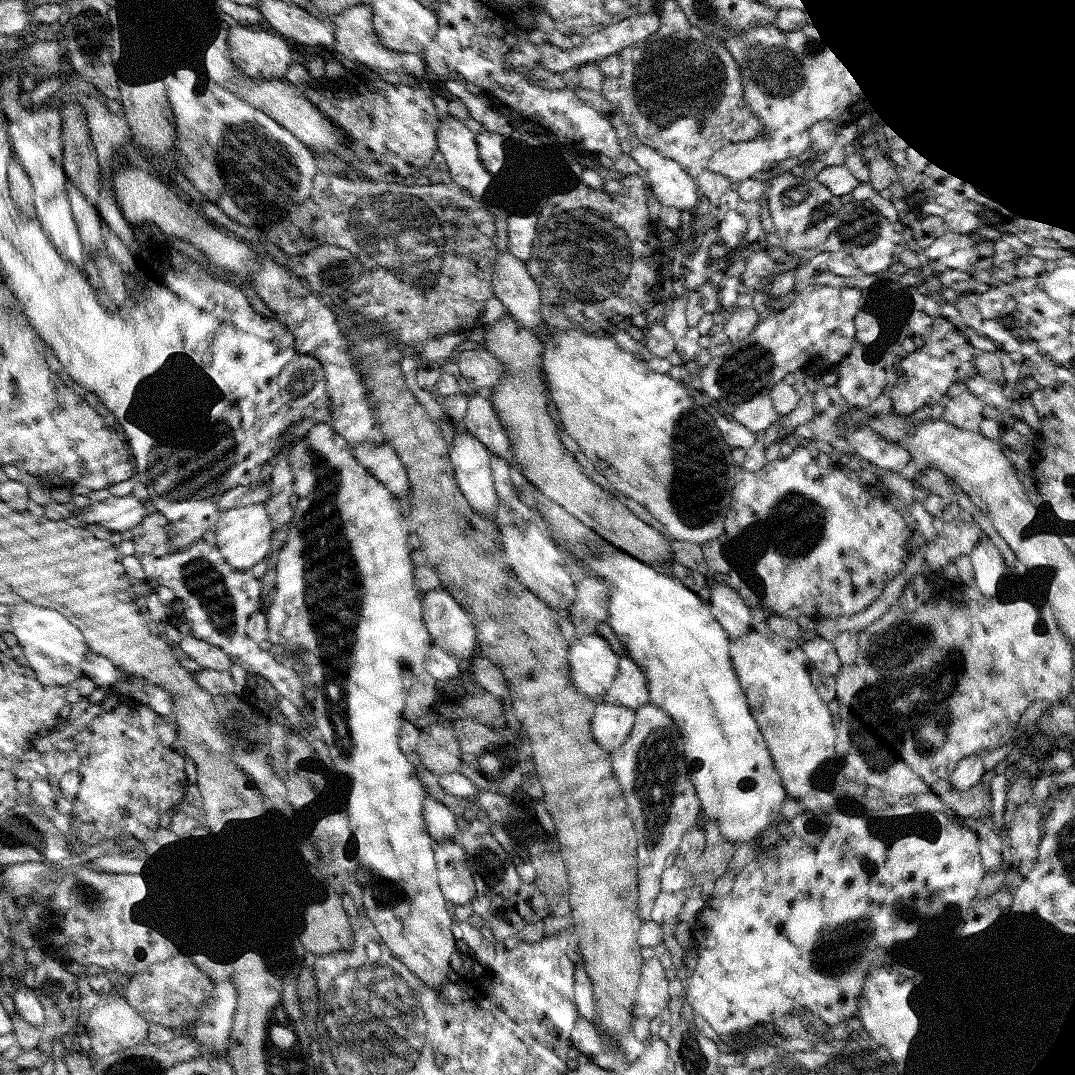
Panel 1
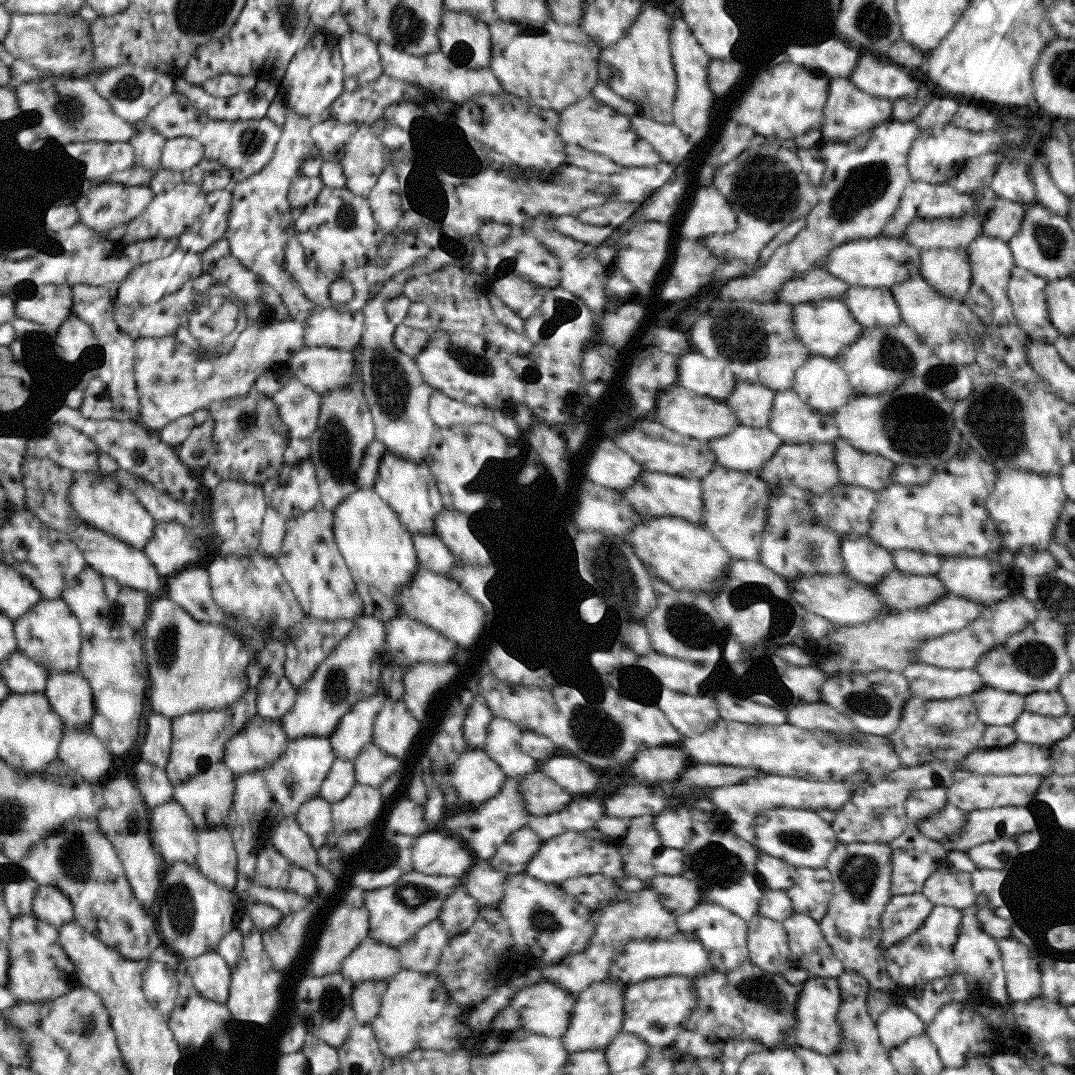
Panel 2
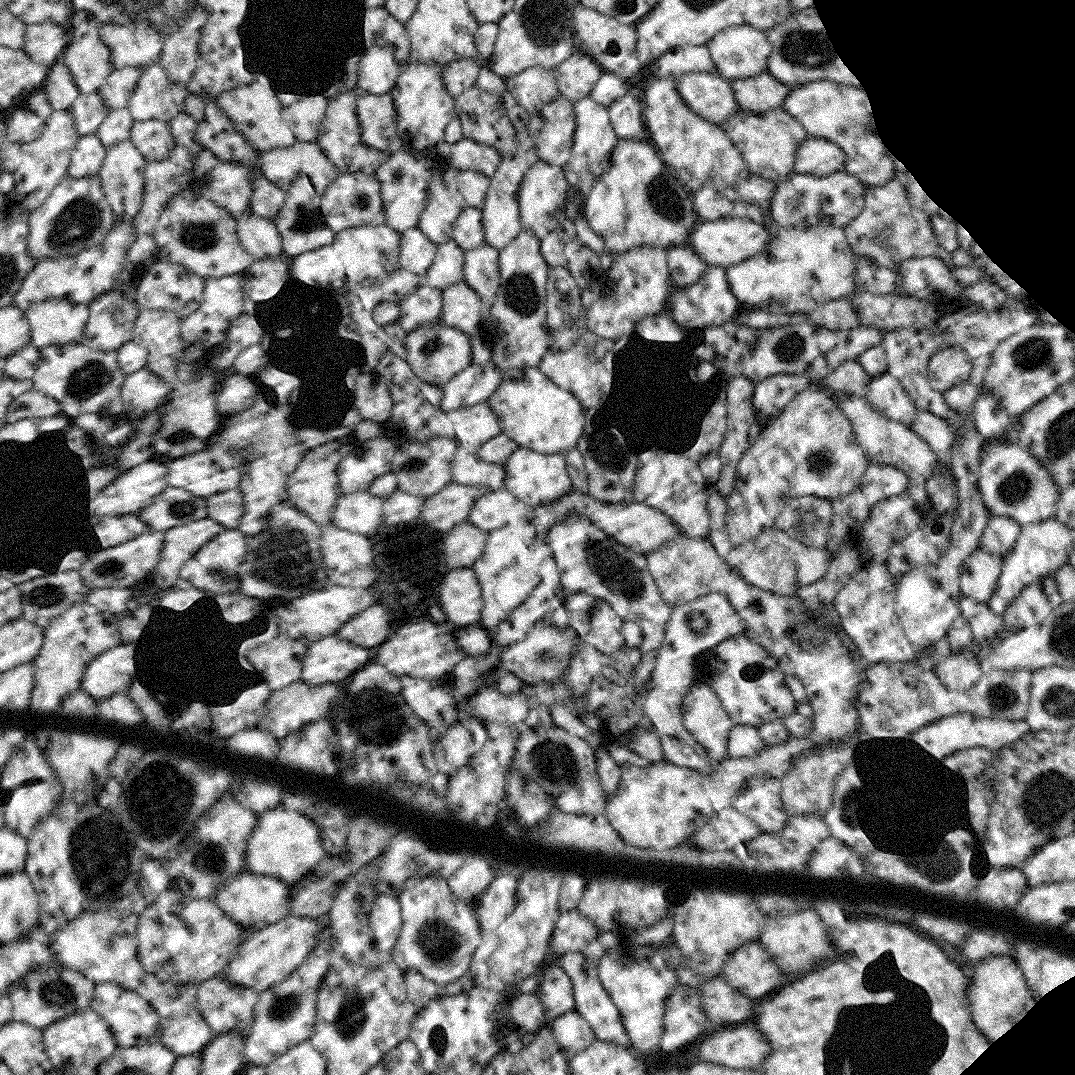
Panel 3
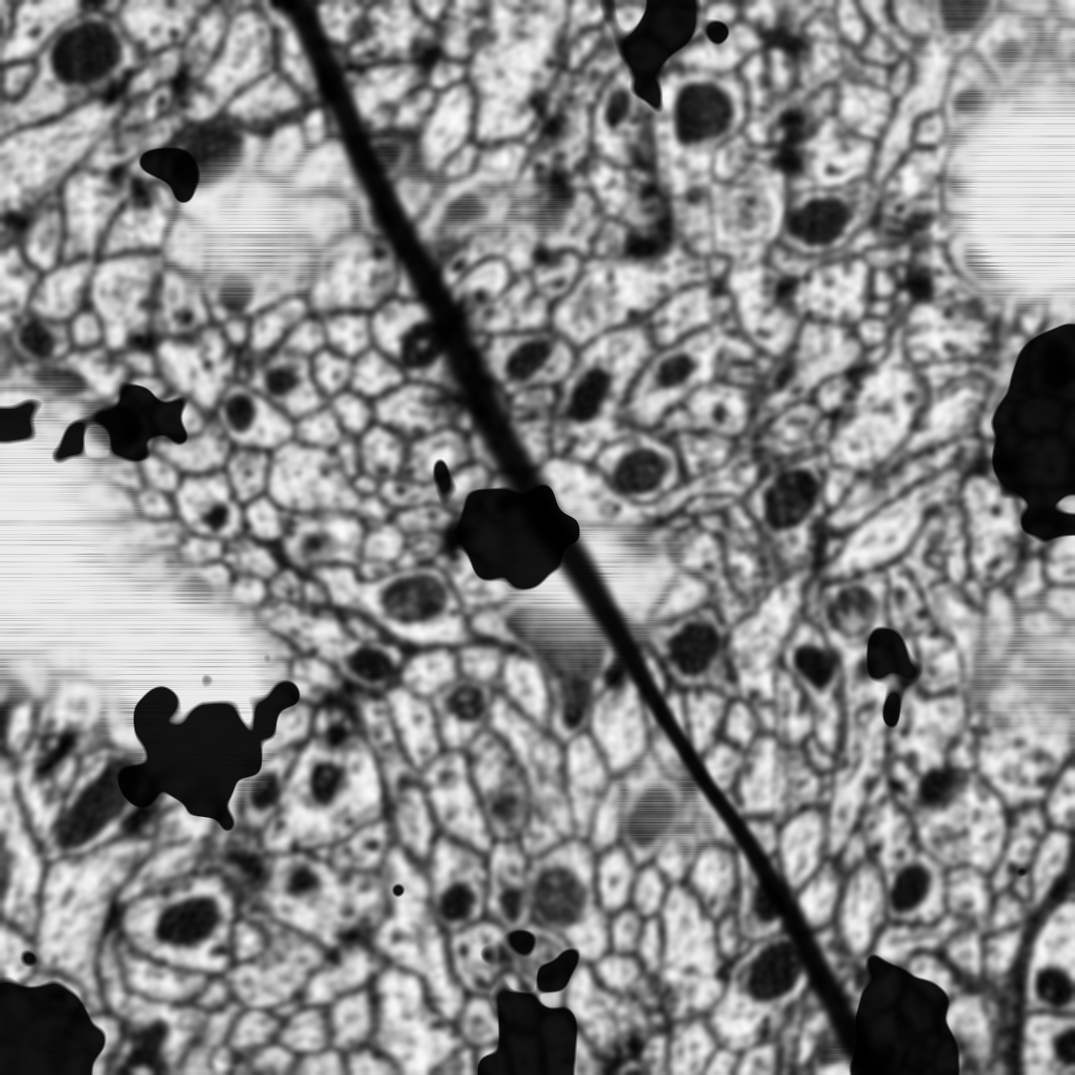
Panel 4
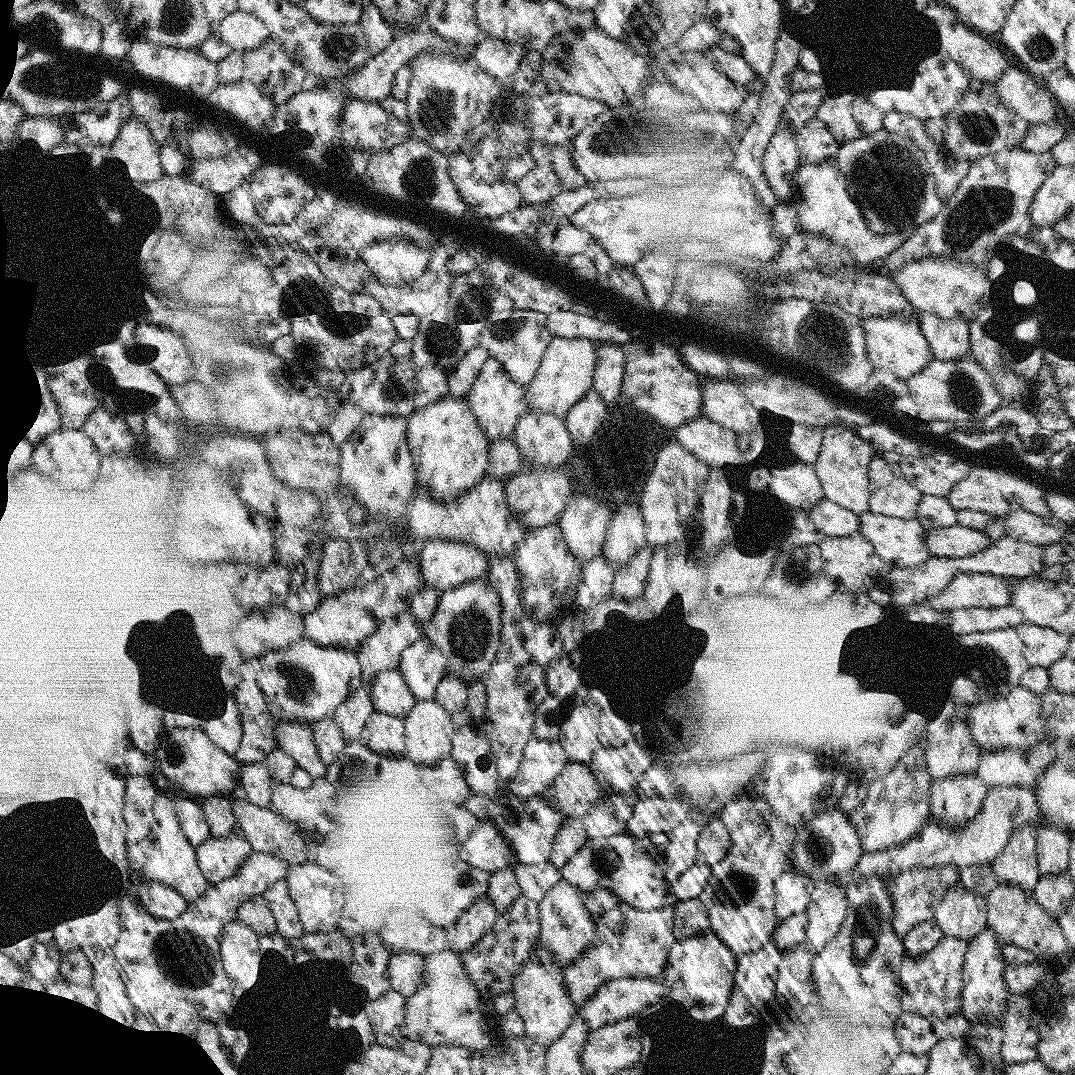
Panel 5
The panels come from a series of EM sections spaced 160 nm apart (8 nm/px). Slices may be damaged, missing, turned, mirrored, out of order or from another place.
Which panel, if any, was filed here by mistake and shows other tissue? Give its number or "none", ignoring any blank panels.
1

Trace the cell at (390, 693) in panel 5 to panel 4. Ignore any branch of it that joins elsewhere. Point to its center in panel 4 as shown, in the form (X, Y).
(355, 413)

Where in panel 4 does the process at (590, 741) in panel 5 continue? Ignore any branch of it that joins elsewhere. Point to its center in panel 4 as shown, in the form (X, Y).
(384, 543)

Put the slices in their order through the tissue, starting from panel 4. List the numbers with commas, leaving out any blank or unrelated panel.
4, 3, 2, 5

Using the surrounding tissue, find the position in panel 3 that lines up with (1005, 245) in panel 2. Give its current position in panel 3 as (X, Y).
(183, 1043)

